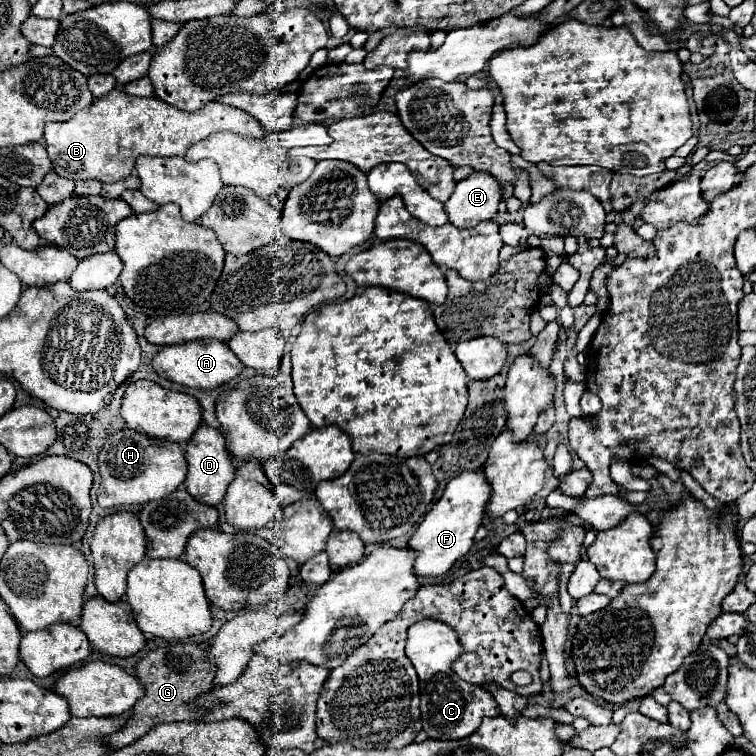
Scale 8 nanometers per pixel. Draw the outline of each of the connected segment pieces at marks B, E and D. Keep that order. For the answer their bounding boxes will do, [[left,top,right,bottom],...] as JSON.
[[44,89,266,183],[444,171,502,229],[184,425,234,505]]

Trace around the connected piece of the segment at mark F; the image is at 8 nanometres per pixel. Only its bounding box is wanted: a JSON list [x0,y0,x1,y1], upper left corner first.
[408,471,490,577]

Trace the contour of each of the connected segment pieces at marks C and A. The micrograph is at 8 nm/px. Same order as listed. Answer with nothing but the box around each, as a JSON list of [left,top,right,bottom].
[[406,619,500,739],[152,341,244,389]]

